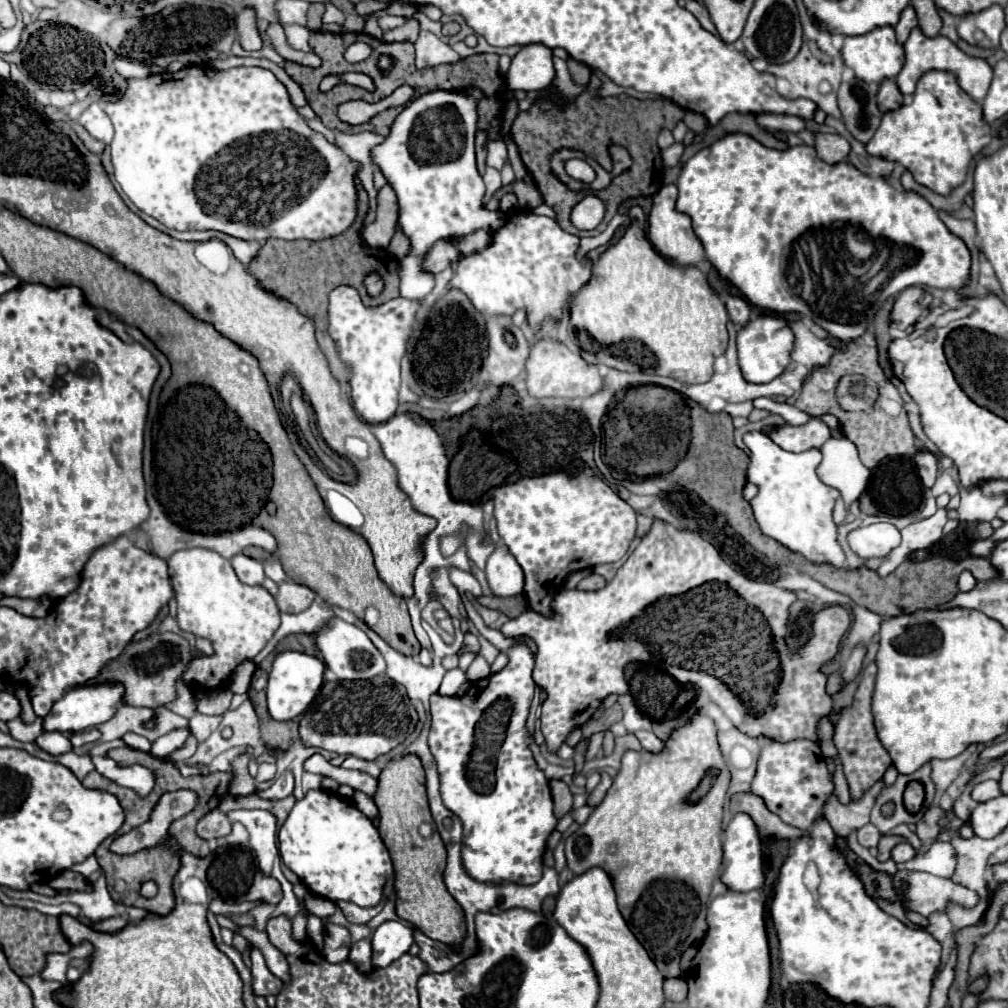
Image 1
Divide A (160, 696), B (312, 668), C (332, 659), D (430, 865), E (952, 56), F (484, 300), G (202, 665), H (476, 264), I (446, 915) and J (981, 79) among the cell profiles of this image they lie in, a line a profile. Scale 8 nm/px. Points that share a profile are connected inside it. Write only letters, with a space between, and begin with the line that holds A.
A
B
C
D I
E J
F H
G

